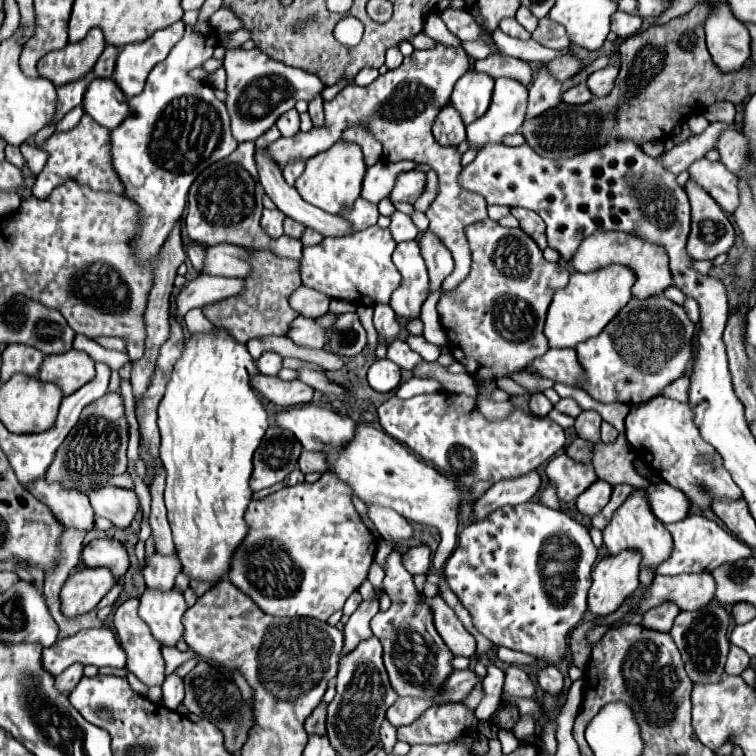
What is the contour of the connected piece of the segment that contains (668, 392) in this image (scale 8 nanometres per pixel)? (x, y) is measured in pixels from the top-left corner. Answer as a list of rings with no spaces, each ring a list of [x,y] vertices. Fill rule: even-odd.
[[[682,376],[678,380],[674,380],[672,384],[668,384],[664,390],[662,390],[662,396],[668,396],[668,398],[674,398],[678,402],[688,402],[688,376]]]

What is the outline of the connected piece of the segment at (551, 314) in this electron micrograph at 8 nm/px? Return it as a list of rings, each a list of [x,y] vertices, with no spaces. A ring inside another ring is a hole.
[[[608,266],[590,274],[570,274],[568,286],[556,290],[548,308],[548,318],[544,326],[548,344],[552,348],[574,348],[576,344],[598,336],[604,326],[630,302],[634,280],[636,276],[632,276],[630,268],[624,266]]]

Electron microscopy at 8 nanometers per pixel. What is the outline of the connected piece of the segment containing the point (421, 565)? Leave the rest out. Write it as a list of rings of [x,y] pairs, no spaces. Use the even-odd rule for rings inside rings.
[[[426,544],[412,546],[404,552],[404,566],[410,574],[428,574],[430,564],[432,564],[430,556],[432,556],[430,546],[426,546]]]

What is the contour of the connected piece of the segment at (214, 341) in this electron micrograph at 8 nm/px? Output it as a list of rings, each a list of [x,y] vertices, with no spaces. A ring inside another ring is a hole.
[[[214,328],[210,334],[190,334],[184,342],[182,356],[176,360],[164,398],[158,406],[160,428],[160,460],[166,468],[166,508],[168,522],[174,534],[174,544],[182,562],[182,570],[192,580],[218,582],[228,576],[230,558],[248,532],[244,512],[252,500],[248,486],[252,474],[252,454],[258,448],[266,428],[268,414],[254,394],[250,380],[258,374],[256,360],[224,328]]]

